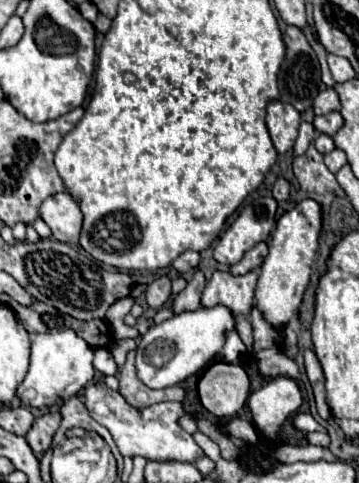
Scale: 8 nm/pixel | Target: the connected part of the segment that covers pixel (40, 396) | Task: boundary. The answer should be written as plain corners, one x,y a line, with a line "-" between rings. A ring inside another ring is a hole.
72,329
58,333
36,333
32,337
30,369
22,385
18,387
20,401
28,407
42,409
70,399
70,395
78,395
94,379
92,357
92,347
84,339
80,339

